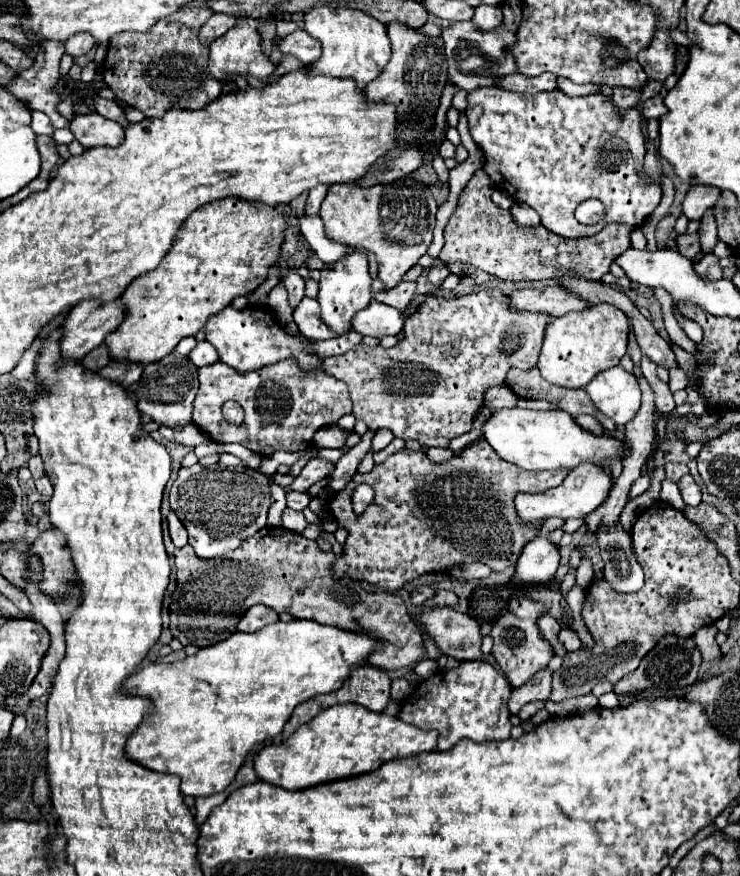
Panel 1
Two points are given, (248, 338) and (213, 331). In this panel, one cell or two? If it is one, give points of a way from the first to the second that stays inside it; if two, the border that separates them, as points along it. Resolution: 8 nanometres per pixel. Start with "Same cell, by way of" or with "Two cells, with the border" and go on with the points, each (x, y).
Same cell, by way of (231, 337)

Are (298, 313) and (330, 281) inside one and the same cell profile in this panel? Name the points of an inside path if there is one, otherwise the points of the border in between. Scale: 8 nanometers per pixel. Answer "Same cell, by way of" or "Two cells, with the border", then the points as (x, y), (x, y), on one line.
Two cells, with the border (317, 299), (320, 304), (320, 315), (323, 319), (323, 322), (327, 325), (327, 328), (331, 329), (331, 332), (334, 332), (336, 334), (336, 336)

